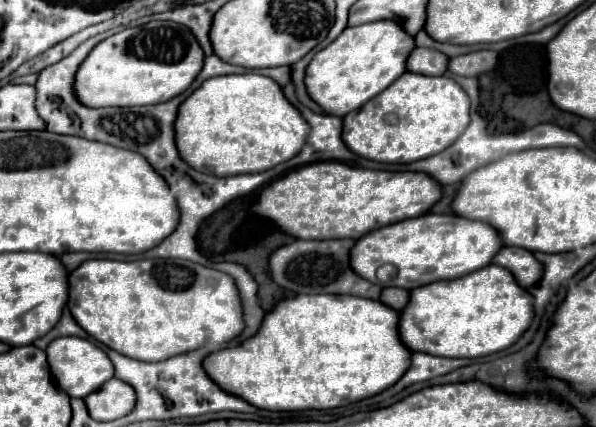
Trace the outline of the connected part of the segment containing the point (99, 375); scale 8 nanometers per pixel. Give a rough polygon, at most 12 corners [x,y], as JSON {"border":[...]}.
{"border":[[58,337],[50,371],[70,397],[114,377],[110,357],[82,337]]}

